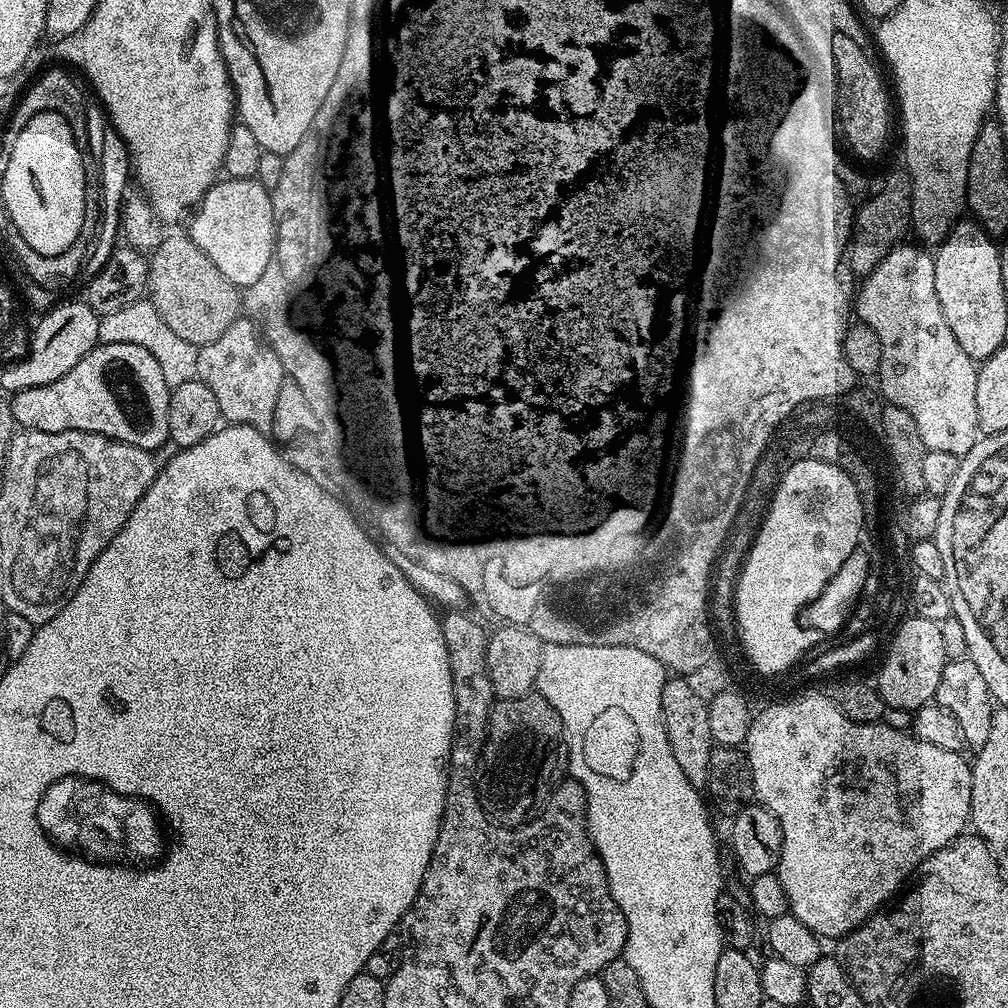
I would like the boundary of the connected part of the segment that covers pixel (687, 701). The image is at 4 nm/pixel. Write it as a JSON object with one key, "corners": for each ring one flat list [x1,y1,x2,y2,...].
{"corners":[[665,679,662,690,662,714,670,742,670,750,674,754,674,759,678,761,682,774,686,774,686,778,694,787,703,789,709,783,710,773,713,771,714,741,710,734,708,706,705,697,700,697,684,680,687,679]]}

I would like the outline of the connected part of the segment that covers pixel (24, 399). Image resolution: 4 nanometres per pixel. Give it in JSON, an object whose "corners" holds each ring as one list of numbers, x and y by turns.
{"corners":[[97,343,70,374,62,374,58,382,15,393,10,407,21,429,93,432,150,453,169,443,170,388,154,355,138,345]]}

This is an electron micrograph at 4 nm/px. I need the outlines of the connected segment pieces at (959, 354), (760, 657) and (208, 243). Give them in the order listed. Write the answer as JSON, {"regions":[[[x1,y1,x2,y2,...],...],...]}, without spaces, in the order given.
{"regions":[[[928,278,928,288,924,292,916,292,916,280,914,282,910,280,908,292,906,292,906,288,902,288,902,290,904,292,898,292,898,304,902,304,902,314,898,310,898,336,896,338,884,338,882,342,882,366,878,373,880,392,885,396,885,401,888,404,893,404,902,410,906,410,906,414,910,414,910,418,914,418,914,422,918,426,918,434,922,434,922,442,925,449,943,450,945,454,954,454,962,458,975,446,977,440,982,435,978,426,978,405,974,398,976,391,976,369,978,367,977,361,972,360,970,354,966,354,966,350,962,350,962,346,958,346,958,338,954,338,954,330,950,330,950,326,946,326,946,314,942,314,942,302,938,302,938,290,934,290,934,280]],[[789,463,786,468,787,469,784,472,784,477,781,478,780,485,777,486,776,493,774,493,772,496,772,505,770,505,768,508,768,517,765,518,764,525,761,526,760,533,757,534,756,541,753,542,752,549,750,549,748,552,748,561,745,562,744,569,742,569,740,572,740,581,738,581,736,584,736,607,734,607,734,613,739,618,740,624,744,624,744,640,746,641,746,650,751,654,753,661,756,664,760,664,761,670,764,671,772,670,778,666,786,666,787,668,791,669,793,665,795,665,795,660,798,659,799,656,811,646,811,644,816,644,819,642,819,640,822,640,821,633,810,632,807,628,802,628,800,626,800,611,802,611,802,609,806,607,806,605,808,605,808,603,810,603,814,598,818,598,818,594,824,589,826,582,830,582,830,578,834,578,834,574,838,574,838,566,842,566,842,562,846,562,846,558,850,558,850,554,857,551,857,546,854,544,854,541,856,541,856,527,858,527,858,505,856,504,856,497,853,496,852,491,850,490,850,485,847,484,847,479,845,476,843,476,841,473,835,472,835,470,832,470,829,465,824,466,823,464,796,466]],[[255,178,251,180,221,179,213,184,212,189,201,198,200,203,191,213,191,220,190,237,193,242,209,256,214,266,222,272,230,283,246,290,251,284,262,278,266,266,272,260,276,242,276,220,272,216,272,197,269,189,263,188,259,180]]]}

